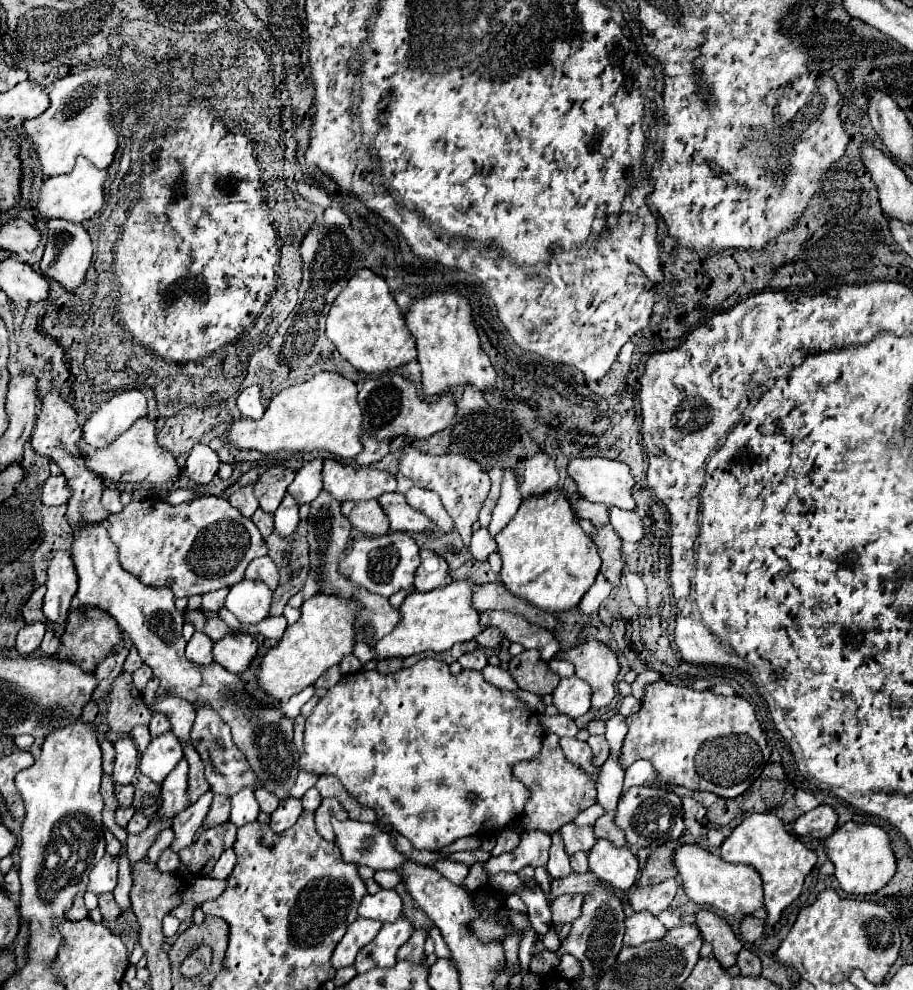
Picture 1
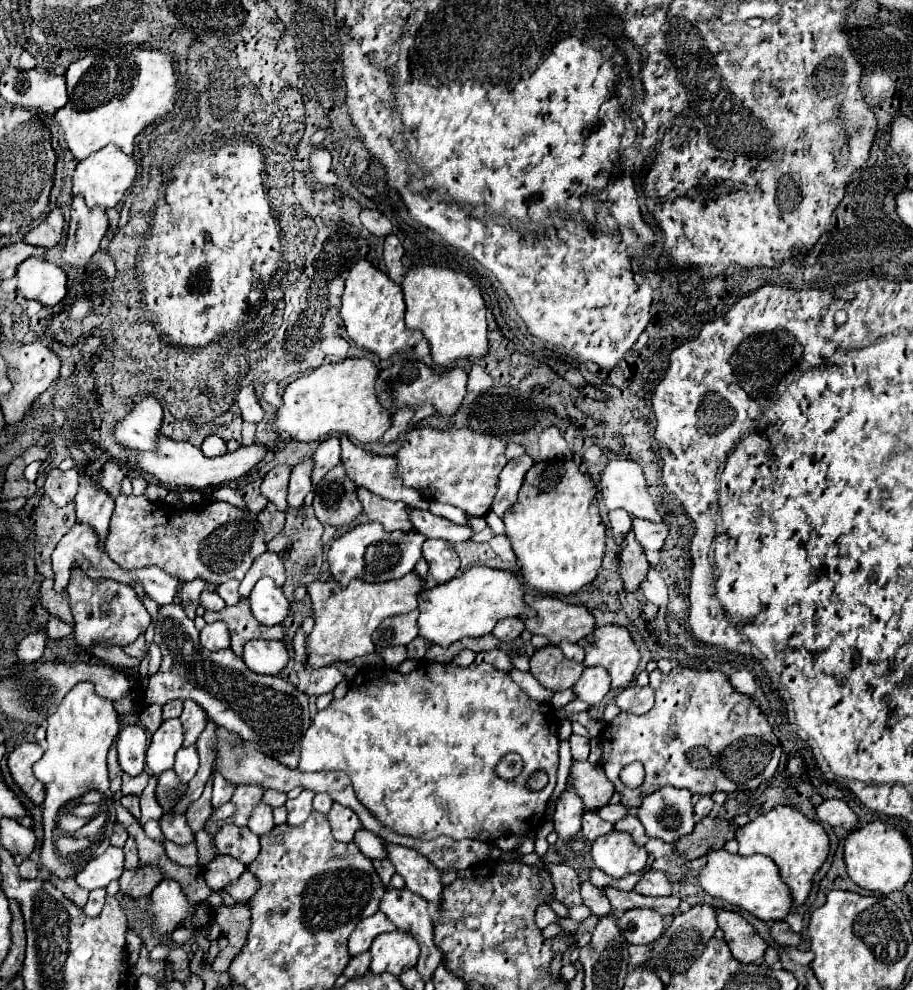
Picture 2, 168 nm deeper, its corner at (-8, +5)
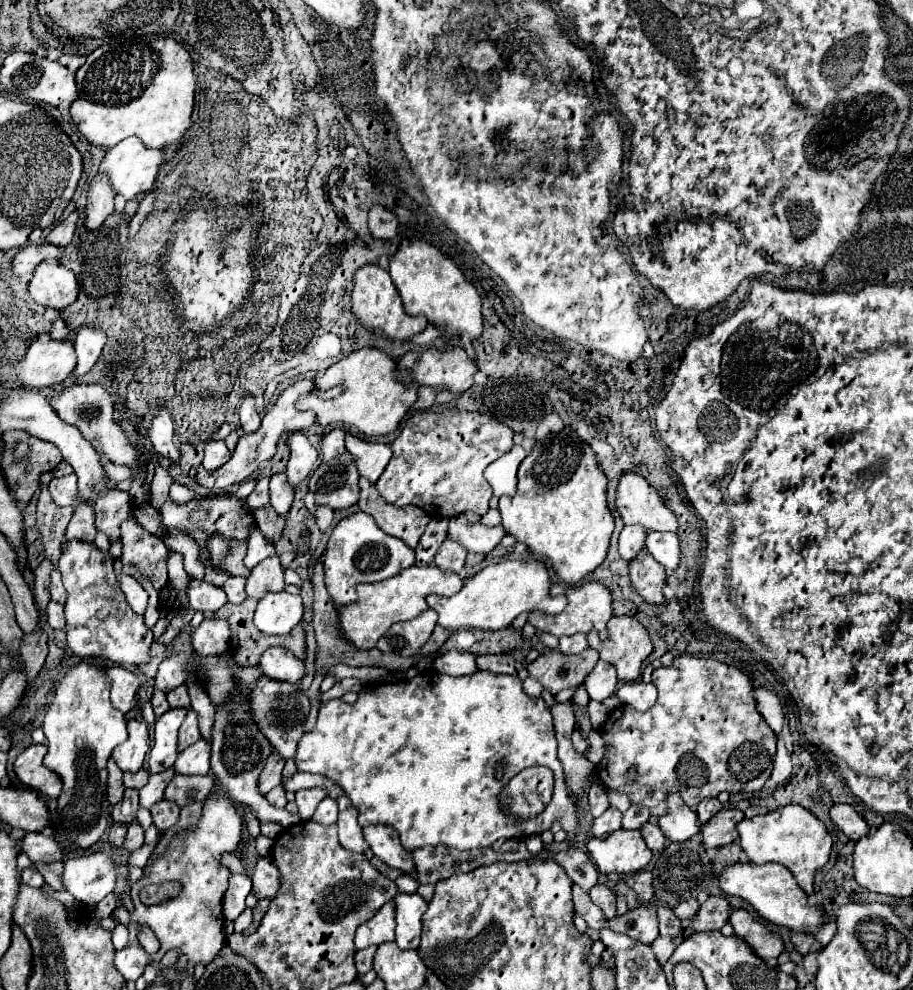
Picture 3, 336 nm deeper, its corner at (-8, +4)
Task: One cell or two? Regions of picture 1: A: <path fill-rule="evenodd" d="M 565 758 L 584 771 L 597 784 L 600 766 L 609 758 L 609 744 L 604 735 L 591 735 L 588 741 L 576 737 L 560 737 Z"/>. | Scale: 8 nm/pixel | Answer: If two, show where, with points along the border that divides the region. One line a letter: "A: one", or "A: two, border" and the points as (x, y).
A: two, border (587, 742), (592, 751), (592, 762), (599, 767)

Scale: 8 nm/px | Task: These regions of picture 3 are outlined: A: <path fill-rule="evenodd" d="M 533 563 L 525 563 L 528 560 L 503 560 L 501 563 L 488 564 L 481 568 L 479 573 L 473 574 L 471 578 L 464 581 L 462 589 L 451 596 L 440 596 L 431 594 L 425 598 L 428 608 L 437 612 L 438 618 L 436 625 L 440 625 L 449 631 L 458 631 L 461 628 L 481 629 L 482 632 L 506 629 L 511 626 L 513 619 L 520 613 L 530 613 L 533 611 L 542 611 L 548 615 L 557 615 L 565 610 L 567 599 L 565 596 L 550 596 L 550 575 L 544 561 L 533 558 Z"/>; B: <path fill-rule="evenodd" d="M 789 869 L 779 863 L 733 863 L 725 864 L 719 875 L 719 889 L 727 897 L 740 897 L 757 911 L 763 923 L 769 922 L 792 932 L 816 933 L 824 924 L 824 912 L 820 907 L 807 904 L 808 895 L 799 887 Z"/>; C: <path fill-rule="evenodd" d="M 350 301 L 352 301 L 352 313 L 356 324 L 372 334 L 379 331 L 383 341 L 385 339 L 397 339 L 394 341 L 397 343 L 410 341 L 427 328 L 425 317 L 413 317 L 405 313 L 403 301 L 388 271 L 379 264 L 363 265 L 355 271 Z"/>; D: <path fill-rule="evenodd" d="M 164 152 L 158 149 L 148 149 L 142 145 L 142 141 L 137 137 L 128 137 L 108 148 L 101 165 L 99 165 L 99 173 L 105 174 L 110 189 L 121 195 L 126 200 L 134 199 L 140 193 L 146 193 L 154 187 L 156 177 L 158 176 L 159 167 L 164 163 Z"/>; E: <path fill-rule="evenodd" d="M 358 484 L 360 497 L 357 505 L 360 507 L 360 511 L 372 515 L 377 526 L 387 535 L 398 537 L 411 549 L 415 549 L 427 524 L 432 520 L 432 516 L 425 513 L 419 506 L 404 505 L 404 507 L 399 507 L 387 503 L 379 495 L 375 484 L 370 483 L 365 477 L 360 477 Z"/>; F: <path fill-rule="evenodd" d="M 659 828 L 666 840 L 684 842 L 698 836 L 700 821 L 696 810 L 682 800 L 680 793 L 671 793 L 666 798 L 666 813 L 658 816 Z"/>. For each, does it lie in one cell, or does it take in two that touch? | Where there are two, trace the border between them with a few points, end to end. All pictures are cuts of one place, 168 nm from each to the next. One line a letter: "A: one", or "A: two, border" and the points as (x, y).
A: one
B: one
C: one
D: one
E: one
F: one

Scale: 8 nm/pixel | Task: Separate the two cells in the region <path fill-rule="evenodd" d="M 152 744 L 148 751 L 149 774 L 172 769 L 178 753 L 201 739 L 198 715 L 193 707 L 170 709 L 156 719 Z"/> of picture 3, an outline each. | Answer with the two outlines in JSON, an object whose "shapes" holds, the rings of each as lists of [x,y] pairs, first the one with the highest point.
{"shapes":[[[[189,706],[185,720],[183,720],[178,732],[178,751],[185,751],[187,747],[190,747],[201,738],[198,727],[198,715],[194,712],[193,707]]],[[[170,709],[156,719],[152,744],[148,751],[149,774],[172,769],[178,756],[178,732],[185,720],[187,709]]]]}

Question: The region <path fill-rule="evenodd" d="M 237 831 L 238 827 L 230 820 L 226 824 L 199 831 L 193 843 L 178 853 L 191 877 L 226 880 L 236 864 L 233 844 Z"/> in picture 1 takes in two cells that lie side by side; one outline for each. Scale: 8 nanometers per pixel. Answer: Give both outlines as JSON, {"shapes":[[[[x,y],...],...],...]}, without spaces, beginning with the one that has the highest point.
{"shapes":[[[[230,820],[226,824],[199,831],[193,843],[178,853],[191,877],[210,878],[222,853],[233,848],[237,831],[238,827]]],[[[233,848],[225,850],[221,857],[219,857],[219,860],[217,860],[217,864],[214,865],[211,877],[226,880],[231,871],[235,868],[235,864],[236,856]]]]}

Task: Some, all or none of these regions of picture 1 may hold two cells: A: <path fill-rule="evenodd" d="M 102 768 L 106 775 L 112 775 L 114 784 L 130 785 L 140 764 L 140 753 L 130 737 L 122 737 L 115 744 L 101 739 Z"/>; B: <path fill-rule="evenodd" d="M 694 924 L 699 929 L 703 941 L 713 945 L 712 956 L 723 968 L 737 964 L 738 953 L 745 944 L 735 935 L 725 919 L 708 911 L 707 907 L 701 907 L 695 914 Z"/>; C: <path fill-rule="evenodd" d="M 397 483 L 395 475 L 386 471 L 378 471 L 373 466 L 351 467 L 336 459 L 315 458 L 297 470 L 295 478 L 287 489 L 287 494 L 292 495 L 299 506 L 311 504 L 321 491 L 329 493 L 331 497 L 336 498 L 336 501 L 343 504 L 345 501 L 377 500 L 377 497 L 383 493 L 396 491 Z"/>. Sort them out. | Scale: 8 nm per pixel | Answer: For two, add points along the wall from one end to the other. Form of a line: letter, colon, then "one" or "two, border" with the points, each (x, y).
A: two, border (114, 744), (115, 755), (112, 774)
B: one
C: two, border (324, 460), (321, 467), (322, 490)

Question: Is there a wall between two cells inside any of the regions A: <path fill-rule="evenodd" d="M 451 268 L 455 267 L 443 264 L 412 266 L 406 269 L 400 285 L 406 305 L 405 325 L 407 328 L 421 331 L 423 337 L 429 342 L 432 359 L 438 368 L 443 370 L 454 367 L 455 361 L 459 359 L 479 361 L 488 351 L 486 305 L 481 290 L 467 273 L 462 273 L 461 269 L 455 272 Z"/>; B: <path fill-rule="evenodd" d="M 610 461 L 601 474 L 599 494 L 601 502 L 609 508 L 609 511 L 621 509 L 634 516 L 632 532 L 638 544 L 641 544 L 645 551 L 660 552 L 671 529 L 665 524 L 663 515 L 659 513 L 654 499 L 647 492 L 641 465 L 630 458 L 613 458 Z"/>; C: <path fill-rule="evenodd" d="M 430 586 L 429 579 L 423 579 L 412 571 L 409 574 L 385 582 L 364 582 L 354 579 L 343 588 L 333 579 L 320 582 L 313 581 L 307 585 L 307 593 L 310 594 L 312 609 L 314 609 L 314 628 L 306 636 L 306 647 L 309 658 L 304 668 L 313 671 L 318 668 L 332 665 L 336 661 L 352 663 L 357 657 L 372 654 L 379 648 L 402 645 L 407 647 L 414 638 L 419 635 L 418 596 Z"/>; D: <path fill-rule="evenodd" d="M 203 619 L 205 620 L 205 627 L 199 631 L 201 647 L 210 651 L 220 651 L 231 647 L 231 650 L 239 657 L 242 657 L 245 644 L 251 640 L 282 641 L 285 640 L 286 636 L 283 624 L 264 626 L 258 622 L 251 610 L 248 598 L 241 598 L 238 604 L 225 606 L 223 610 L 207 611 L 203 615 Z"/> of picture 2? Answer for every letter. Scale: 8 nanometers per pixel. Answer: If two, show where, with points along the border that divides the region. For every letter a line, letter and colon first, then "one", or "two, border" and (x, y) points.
A: one
B: two, border (634, 518), (640, 517), (656, 522), (663, 521)
C: two, border (417, 609), (386, 618), (374, 630), (371, 636), (376, 649)
D: two, border (205, 623), (218, 619), (223, 620), (227, 626), (230, 646)

